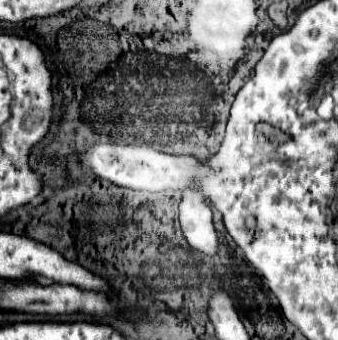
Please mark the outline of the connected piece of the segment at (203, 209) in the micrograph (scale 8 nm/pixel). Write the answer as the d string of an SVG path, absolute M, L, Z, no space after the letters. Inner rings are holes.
M187 190L187 194L183 194L179 206L179 222L191 248L199 250L205 256L215 256L219 242L213 228L211 208L201 196L195 196L193 190Z

